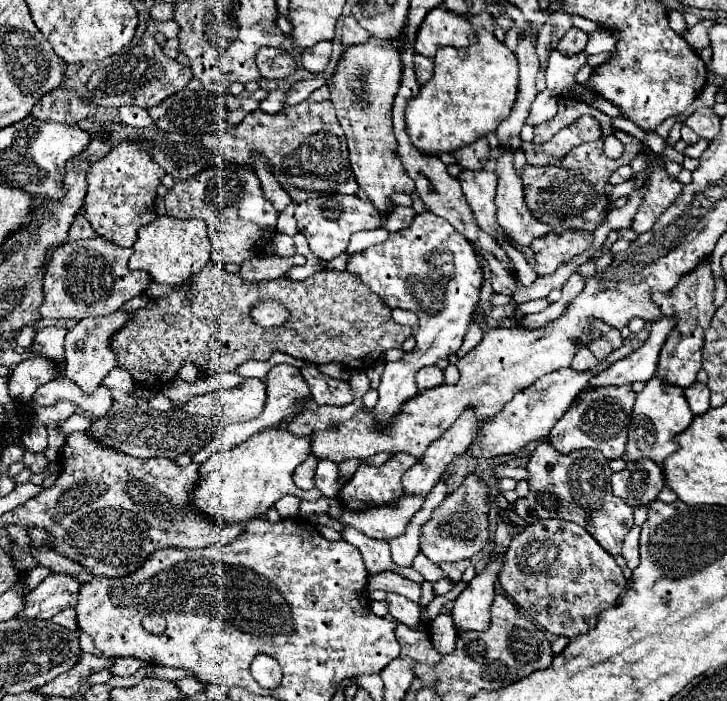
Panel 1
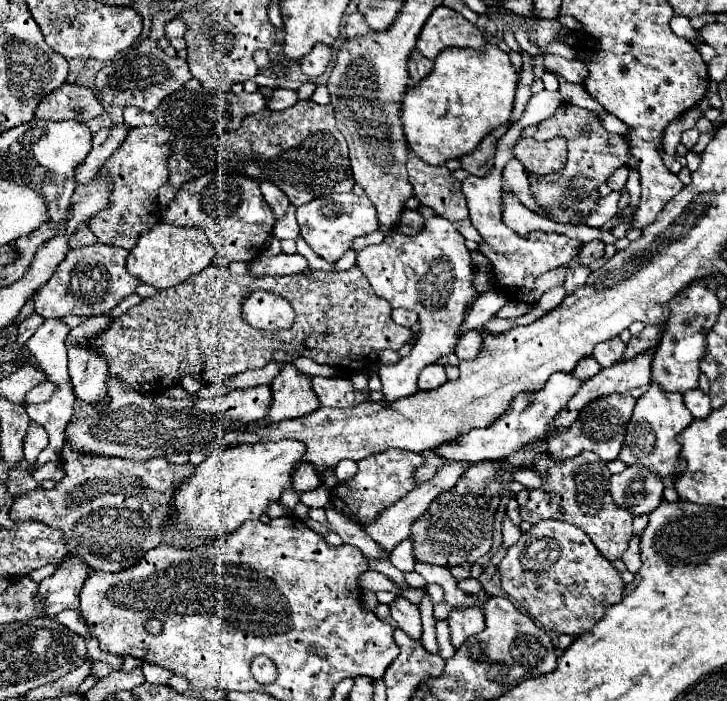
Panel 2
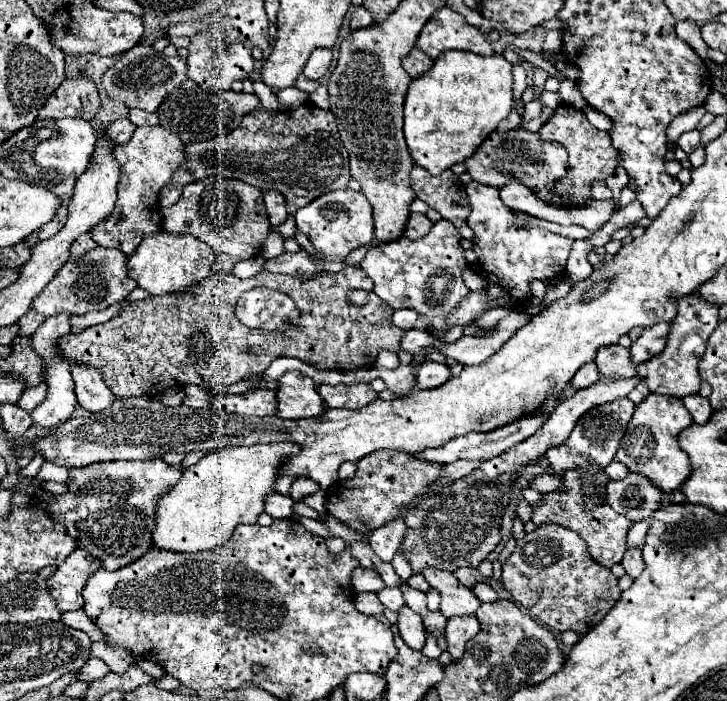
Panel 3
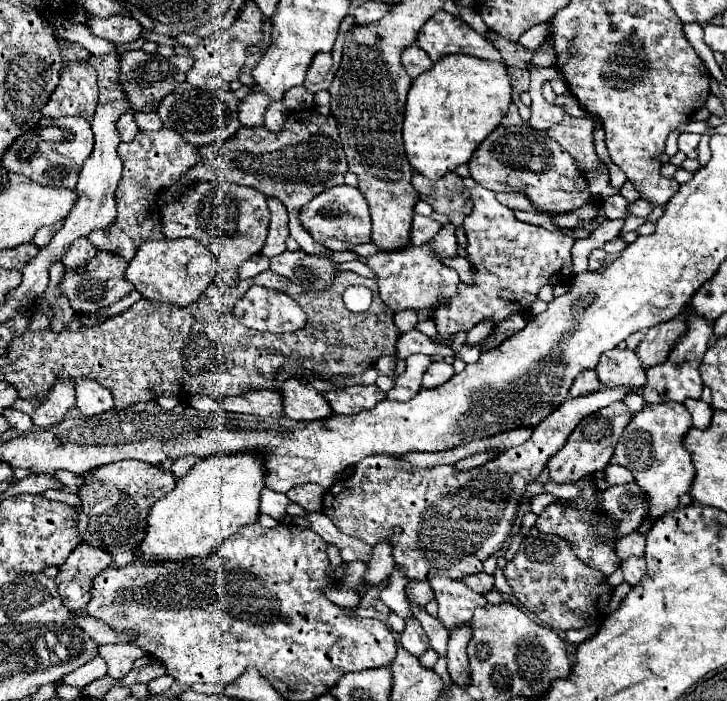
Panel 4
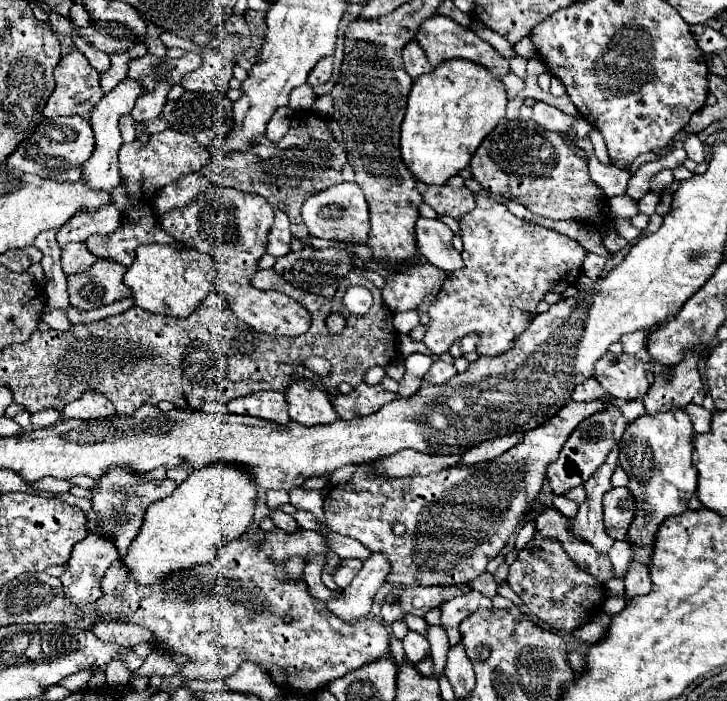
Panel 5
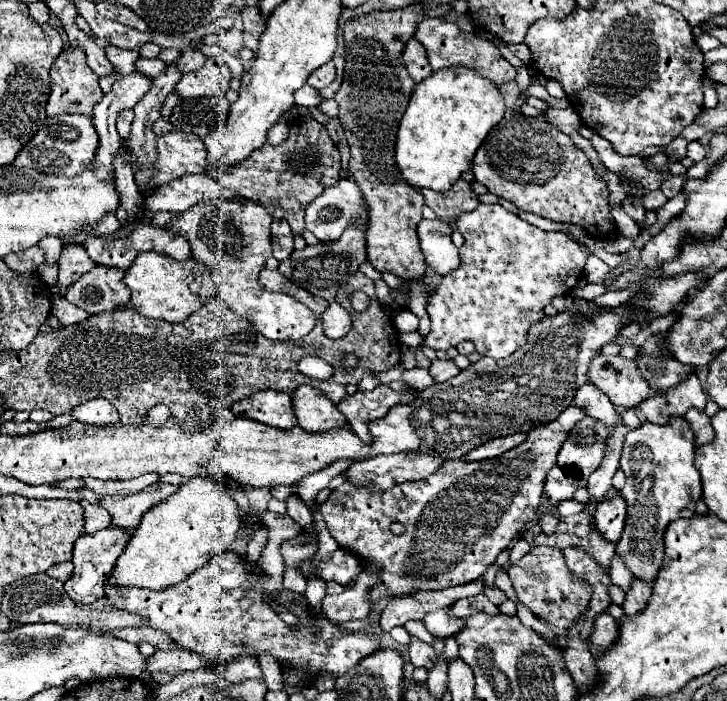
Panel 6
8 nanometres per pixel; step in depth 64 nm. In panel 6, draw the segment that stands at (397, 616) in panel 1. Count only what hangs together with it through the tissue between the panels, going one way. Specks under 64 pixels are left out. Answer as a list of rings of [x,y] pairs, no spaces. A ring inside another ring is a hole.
[[[412,638],[412,644],[408,648],[408,654],[410,654],[410,662],[416,666],[416,668],[426,668],[426,670],[432,670],[434,664],[436,664],[436,652],[432,646],[420,642],[418,638]]]

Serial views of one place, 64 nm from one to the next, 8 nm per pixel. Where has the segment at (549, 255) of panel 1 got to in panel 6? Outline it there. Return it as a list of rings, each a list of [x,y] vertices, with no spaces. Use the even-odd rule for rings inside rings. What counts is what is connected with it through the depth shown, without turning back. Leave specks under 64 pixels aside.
[[[478,204],[476,210],[460,214],[456,218],[456,228],[466,240],[458,250],[460,266],[448,272],[436,292],[428,298],[428,316],[432,330],[426,338],[426,346],[434,350],[448,350],[452,346],[458,346],[462,340],[470,340],[480,356],[508,358],[516,352],[516,348],[526,344],[530,326],[546,316],[544,308],[552,302],[552,298],[574,290],[588,256],[582,246],[570,240],[566,234],[544,232],[520,220],[516,214],[506,212],[500,204]]]

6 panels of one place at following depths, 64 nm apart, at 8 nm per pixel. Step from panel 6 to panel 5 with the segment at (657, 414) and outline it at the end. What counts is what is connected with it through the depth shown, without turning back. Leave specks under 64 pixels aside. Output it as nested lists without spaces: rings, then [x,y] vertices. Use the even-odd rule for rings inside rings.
[[[688,356],[684,364],[672,366],[672,380],[660,380],[660,376],[654,376],[648,396],[642,396],[648,416],[672,408],[686,408],[688,404],[702,404],[706,390],[698,372],[700,360],[700,356]]]

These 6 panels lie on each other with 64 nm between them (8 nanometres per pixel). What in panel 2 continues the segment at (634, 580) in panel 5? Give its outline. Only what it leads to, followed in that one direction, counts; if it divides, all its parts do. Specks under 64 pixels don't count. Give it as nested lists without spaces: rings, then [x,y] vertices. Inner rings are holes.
[[[634,536],[634,538],[630,540],[630,544],[628,544],[628,550],[624,552],[622,560],[624,560],[624,564],[626,564],[628,572],[636,574],[636,572],[640,570],[642,562],[640,562],[640,538],[638,538],[638,536]]]

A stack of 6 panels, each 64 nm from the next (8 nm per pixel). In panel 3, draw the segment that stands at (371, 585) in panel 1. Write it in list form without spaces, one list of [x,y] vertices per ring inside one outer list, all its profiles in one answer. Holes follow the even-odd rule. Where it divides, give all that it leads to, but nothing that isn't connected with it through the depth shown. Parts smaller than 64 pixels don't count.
[[[362,566],[352,570],[352,588],[356,592],[380,592],[384,588],[384,582],[374,570],[366,570]]]

